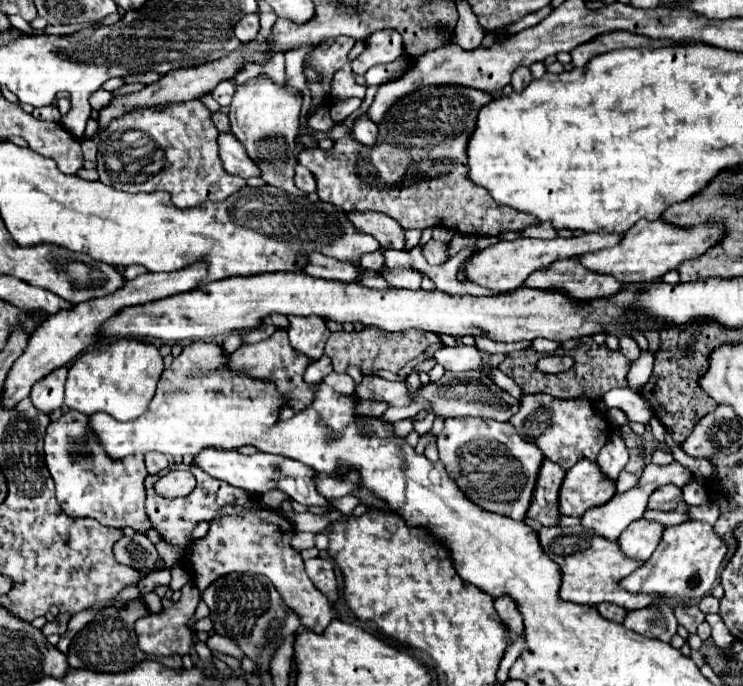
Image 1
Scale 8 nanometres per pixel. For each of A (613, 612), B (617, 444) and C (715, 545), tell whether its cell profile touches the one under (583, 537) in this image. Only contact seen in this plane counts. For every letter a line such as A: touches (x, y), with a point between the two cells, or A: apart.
A: touches (614, 603)
B: apart
C: touches (636, 592)

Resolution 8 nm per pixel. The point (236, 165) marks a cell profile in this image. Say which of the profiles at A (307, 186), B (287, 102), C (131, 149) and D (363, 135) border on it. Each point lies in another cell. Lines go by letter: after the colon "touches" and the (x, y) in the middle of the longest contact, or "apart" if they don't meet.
A: apart
B: touches (246, 153)
C: touches (222, 162)
D: apart

